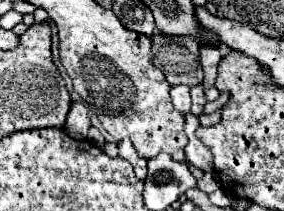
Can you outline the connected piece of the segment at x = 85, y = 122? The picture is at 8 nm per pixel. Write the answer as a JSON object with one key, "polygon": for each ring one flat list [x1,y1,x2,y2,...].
{"polygon":[[72,103,64,131,72,137,72,139,86,139,86,133,90,129,90,119,88,119,88,111,82,103]]}

